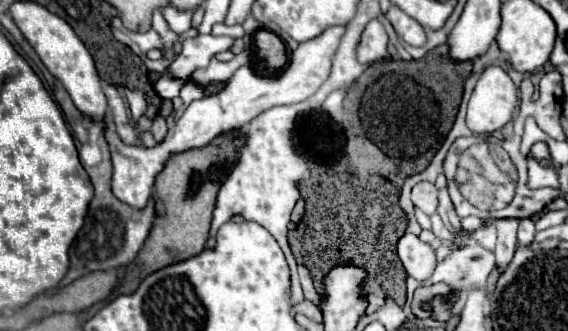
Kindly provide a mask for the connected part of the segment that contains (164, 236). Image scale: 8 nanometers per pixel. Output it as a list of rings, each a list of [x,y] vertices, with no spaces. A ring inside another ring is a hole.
[[[238,129],[234,133],[216,137],[210,145],[202,149],[190,149],[186,153],[178,153],[170,157],[166,169],[156,177],[156,185],[154,185],[156,219],[150,229],[150,235],[144,241],[138,257],[134,259],[134,269],[132,267],[128,269],[130,281],[122,281],[114,293],[126,293],[128,289],[136,289],[136,283],[140,283],[150,273],[170,263],[180,263],[184,259],[190,259],[204,249],[210,231],[216,193],[220,189],[220,179],[222,177],[226,179],[230,169],[234,169],[238,161],[238,149],[242,147],[242,137],[244,137],[244,129]],[[180,207],[188,207],[188,215]]]

